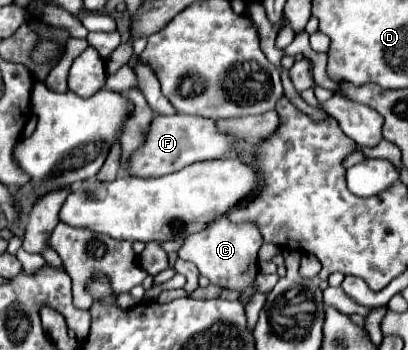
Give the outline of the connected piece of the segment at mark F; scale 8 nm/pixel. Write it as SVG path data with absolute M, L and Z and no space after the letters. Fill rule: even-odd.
M175 113L171 117L155 115L149 125L145 143L137 151L133 151L131 157L127 159L129 175L141 177L141 179L163 177L167 173L179 171L185 165L191 165L197 161L221 159L231 149L233 149L233 141L229 141L227 135L217 131L213 119L203 119L203 117L193 117L193 115L183 115L183 113Z

